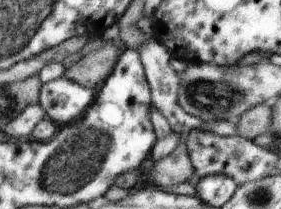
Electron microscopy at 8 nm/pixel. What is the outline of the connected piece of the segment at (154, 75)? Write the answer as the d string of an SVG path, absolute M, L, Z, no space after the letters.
M152 38L139 46L138 53L144 66L147 82L150 86L152 108L157 110L157 112L161 112L161 116L169 122L173 131L179 134L185 134L186 136L189 132L193 132L193 130L213 132L213 134L217 134L217 136L237 135L237 124L229 121L213 122L213 124L207 124L207 122L205 122L205 124L202 124L199 118L187 114L187 111L179 104L178 90L180 78L177 76L177 72L169 66L172 51L170 51L166 45L162 45L155 38Z

